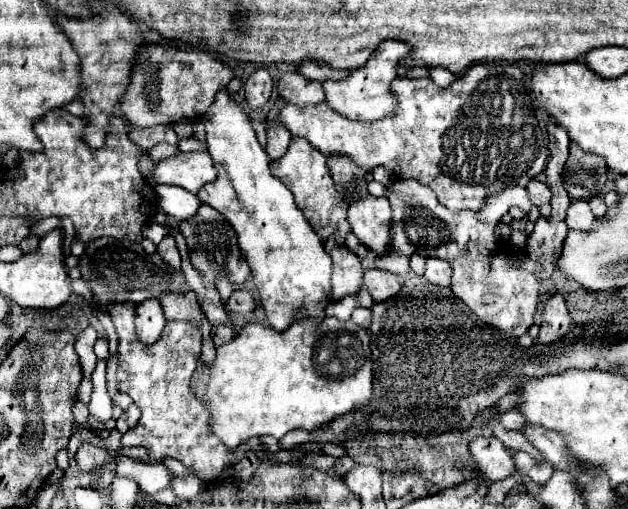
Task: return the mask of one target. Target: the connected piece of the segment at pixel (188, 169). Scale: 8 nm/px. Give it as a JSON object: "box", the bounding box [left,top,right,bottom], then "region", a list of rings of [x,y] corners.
{"box":[153,152,215,194],"region":[[[179,152],[173,158],[157,162],[153,170],[157,184],[181,186],[193,194],[207,182],[215,182],[215,178],[213,160],[207,152]]]}

